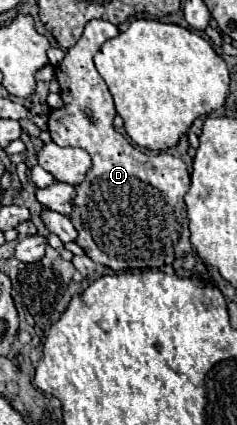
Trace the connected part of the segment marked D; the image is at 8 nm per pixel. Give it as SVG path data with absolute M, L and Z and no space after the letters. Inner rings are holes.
M91 19L85 25L85 31L81 39L65 53L65 59L55 67L55 77L61 85L61 99L65 101L63 109L53 109L49 113L49 133L57 145L69 145L69 147L81 147L85 149L91 159L93 167L87 173L85 181L75 187L77 197L73 203L73 215L71 221L79 233L77 245L83 247L83 251L95 261L101 263L109 269L123 271L123 269L159 269L165 265L171 265L177 257L177 253L187 255L191 253L191 243L189 243L189 229L187 229L187 207L183 201L183 195L189 191L191 179L187 165L169 155L169 153L145 153L139 147L131 145L121 133L113 129L113 117L115 105L113 97L103 81L103 77L97 73L93 65L93 55L99 51L99 47L115 37L119 29L103 19ZM85 109L93 111L93 121L85 117Z

